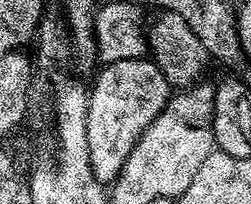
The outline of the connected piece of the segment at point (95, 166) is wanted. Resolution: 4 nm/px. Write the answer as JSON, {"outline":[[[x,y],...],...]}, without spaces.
{"outline":[[[151,58],[123,60],[105,64],[99,69],[96,85],[90,88],[86,142],[90,150],[90,166],[100,183],[108,186],[120,177],[122,166],[140,135],[170,99],[170,86]]]}

